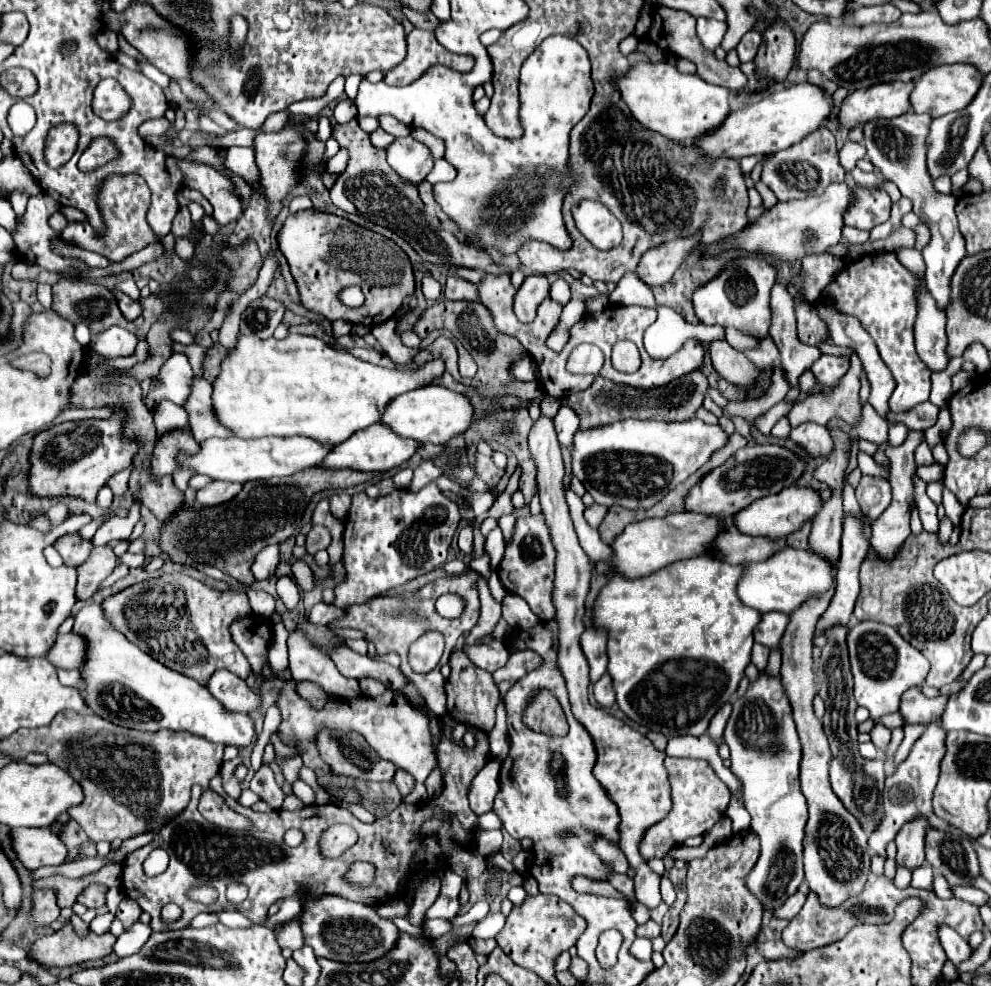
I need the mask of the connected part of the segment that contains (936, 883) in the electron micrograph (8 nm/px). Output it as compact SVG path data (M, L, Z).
M935 876L933 878L933 890L935 890L935 894L939 896L939 898L951 898L953 894L949 892L949 884L947 884L947 880L943 878L943 876Z

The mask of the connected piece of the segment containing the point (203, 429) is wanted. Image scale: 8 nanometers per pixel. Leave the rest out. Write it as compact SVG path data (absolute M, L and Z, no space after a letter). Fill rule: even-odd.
M195 378L191 396L185 404L185 410L189 414L189 426L193 430L193 436L197 442L205 442L207 438L231 438L233 432L225 428L213 412L213 400L211 400L211 384L205 378Z

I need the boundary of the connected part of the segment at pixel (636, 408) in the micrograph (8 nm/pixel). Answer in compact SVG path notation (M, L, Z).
M701 370L689 372L661 388L655 390L639 390L623 384L615 384L607 378L595 376L595 382L577 394L575 398L575 412L581 418L581 430L591 430L599 426L613 424L617 420L625 418L637 418L637 420L665 420L665 422L681 422L695 416L697 408L703 404L703 396L707 390L707 378Z

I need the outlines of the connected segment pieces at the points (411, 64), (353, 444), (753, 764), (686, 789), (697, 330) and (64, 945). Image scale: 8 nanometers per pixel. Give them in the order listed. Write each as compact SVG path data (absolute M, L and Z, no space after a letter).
M415 28L411 34L407 34L407 46L409 52L405 62L385 72L385 82L389 86L407 86L435 64L453 68L457 72L469 72L473 68L473 58L445 50L429 30Z
M377 424L377 426L369 426L369 430L361 430L353 434L353 438L335 446L333 454L329 454L329 458L321 466L331 466L331 468L353 466L355 470L391 470L407 462L417 452L419 446L421 442L395 434L387 424Z
M761 672L747 694L733 702L725 742L731 748L731 772L741 782L743 802L751 814L749 828L761 838L761 856L747 878L747 886L763 906L773 910L795 894L803 882L801 842L807 822L807 802L799 788L801 744L779 678L767 678Z
M665 758L665 768L669 772L673 806L661 822L657 822L645 830L645 834L639 842L639 852L645 860L663 858L667 854L667 850L681 846L685 838L705 834L725 814L727 804L729 804L729 788L717 778L713 768L705 760Z
M657 306L655 310L659 312L659 318L655 324L649 326L649 330L645 330L643 336L645 342L655 342L655 344L645 344L647 354L651 354L653 358L669 358L671 354L681 350L681 346L691 338L703 342L725 339L725 328L722 326L689 324L673 308L667 306Z
M67 924L63 930L55 934L37 938L29 954L37 964L65 968L65 966L109 956L113 954L113 944L115 944L115 936L111 932L93 934L89 930L89 934L81 938L77 936L75 928Z

